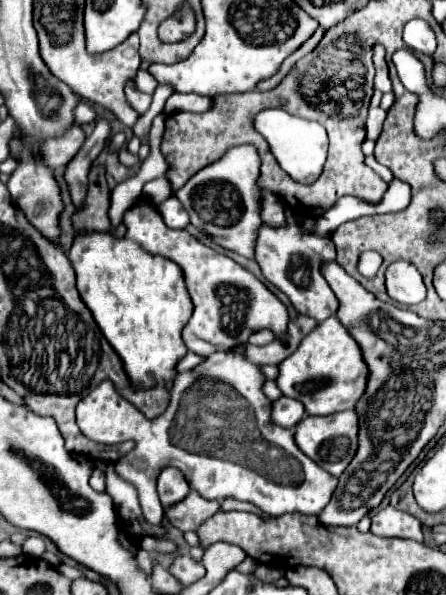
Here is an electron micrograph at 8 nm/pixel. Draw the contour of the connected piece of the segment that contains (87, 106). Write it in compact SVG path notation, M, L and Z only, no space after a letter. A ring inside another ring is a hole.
M82 102L76 108L76 124L86 124L86 122L94 122L96 120L96 110L90 102Z

